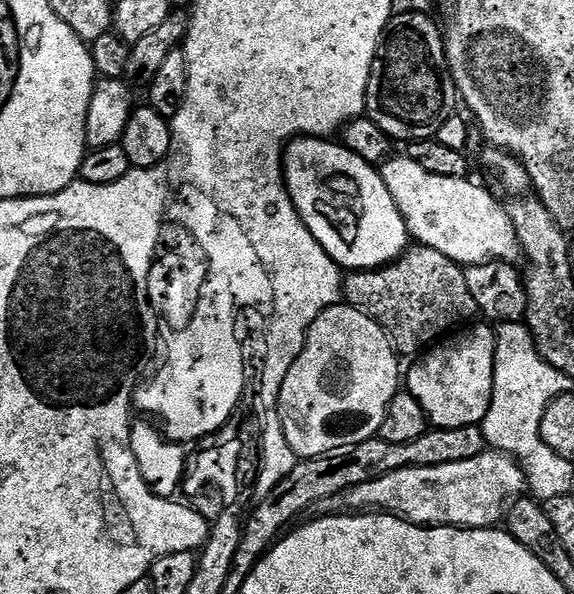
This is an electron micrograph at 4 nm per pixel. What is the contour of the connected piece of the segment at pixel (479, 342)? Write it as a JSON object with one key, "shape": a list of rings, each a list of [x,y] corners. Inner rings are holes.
{"shape":[[[473,323],[465,336],[445,339],[444,348],[436,346],[425,351],[409,372],[407,369],[407,391],[420,400],[422,410],[436,428],[479,425],[488,412],[494,386],[496,334],[491,323],[481,323]]]}

